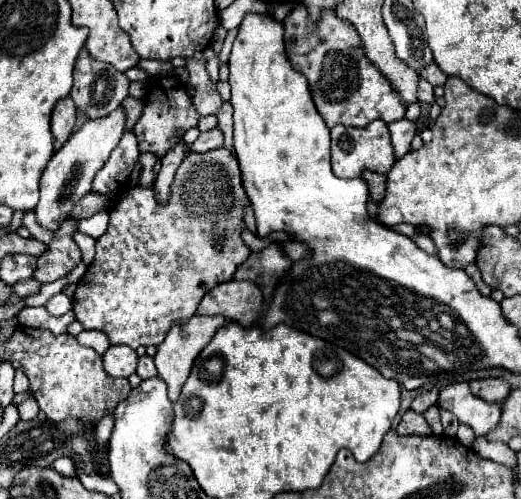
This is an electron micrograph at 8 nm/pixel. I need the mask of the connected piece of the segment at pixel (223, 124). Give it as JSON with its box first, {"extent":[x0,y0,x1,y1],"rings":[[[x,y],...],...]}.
{"extent":[216,103,233,150],"rings":[[[223,103],[216,116],[217,127],[224,133],[224,147],[233,150],[233,107],[231,103]]]}

